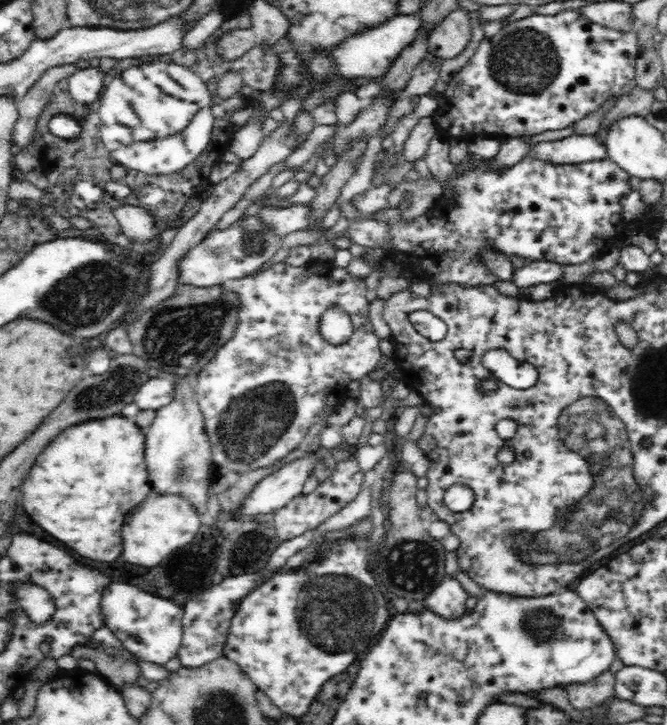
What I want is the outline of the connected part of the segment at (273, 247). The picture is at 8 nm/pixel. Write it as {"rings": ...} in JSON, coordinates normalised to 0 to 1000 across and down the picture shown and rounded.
{"rings":[[[372,298],[369,303],[355,303],[333,317],[321,317],[303,330],[294,342],[288,342],[270,359],[270,383],[267,392],[286,392],[295,396],[334,393],[339,388],[355,388],[378,379],[396,368],[420,342],[421,327],[403,308],[393,306],[390,298]]]}

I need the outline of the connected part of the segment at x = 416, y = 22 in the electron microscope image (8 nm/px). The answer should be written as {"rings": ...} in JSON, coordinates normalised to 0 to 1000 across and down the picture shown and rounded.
{"rings":[[[597,21],[585,25],[573,34],[561,36],[549,41],[549,46],[531,47],[517,57],[510,58],[510,66],[504,69],[499,79],[471,80],[465,92],[474,98],[477,105],[489,102],[489,98],[513,98],[519,108],[553,108],[558,112],[571,109],[594,80],[603,74],[610,61],[615,61],[634,40],[628,21]]]}

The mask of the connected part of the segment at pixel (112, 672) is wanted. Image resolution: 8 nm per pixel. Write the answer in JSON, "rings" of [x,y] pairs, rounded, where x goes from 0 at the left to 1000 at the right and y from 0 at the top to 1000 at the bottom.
{"rings":[[[114,890],[108,892],[105,903],[114,909],[129,908],[144,914],[144,927],[159,934],[177,952],[187,945],[201,945],[207,932],[213,930],[210,920],[201,912],[189,910],[172,902],[165,902],[156,895],[139,895],[132,890]]]}

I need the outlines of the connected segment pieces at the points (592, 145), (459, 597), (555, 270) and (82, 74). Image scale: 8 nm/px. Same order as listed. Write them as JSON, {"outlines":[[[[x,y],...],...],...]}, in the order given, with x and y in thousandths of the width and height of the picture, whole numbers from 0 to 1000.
{"outlines":[[[[873,185],[804,197],[787,212],[787,218],[817,221],[831,226],[885,223],[909,217],[912,215],[906,193],[895,190],[894,186]]],[[[669,792],[660,806],[636,826],[636,834],[676,854],[694,846],[702,823],[702,818],[684,796]]],[[[817,359],[795,360],[769,372],[769,389],[777,397],[843,386],[843,366]]],[[[147,92],[126,94],[111,99],[102,108],[103,127],[123,146],[138,143],[150,135],[156,124],[156,101]]]]}

